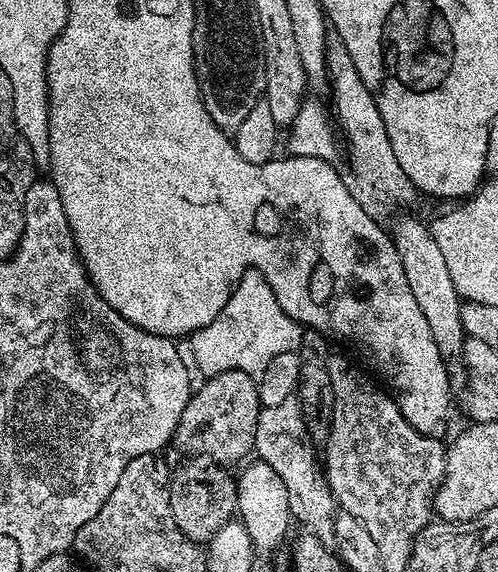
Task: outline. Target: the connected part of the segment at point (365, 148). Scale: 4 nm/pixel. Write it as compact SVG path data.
M337 41L331 42L327 46L326 69L329 86L331 88L334 86L334 111L343 117L342 123L345 129L352 130L350 137L356 143L354 147L354 171L358 174L359 181L374 183L376 190L387 191L388 194L395 195L402 203L412 202L414 195L416 196L416 188L412 185L412 181L408 181L404 169L400 169L400 165L396 161L396 153L392 153L392 141L388 141L384 121L380 121L380 109L376 109L376 101L372 101L372 93L368 93L364 81L360 81L360 73L356 73L356 65L352 65L352 57L348 57L342 44Z

